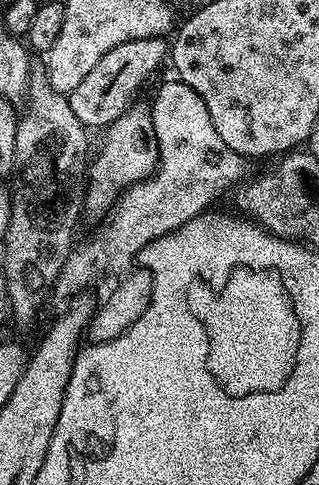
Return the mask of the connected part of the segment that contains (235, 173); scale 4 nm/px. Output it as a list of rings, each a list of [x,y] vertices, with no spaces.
[[[178,78],[171,79],[157,90],[156,97],[152,100],[152,108],[150,107],[152,135],[156,138],[156,149],[160,155],[156,171],[139,184],[123,189],[107,217],[109,220],[85,244],[77,243],[73,247],[51,288],[50,296],[53,301],[55,299],[64,300],[63,302],[71,301],[72,297],[88,290],[91,284],[98,283],[111,268],[131,269],[140,251],[150,241],[178,230],[195,216],[205,215],[206,210],[211,209],[208,207],[223,192],[231,193],[249,175],[249,161],[234,150],[228,149],[223,144],[222,138],[218,138],[218,130],[214,130],[214,122],[210,118],[210,110],[206,110],[206,102],[202,102],[202,98],[198,98],[198,94]]]

